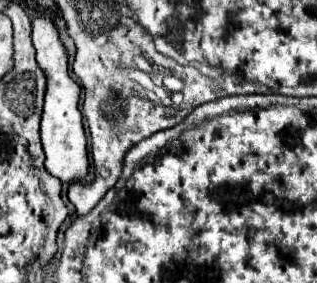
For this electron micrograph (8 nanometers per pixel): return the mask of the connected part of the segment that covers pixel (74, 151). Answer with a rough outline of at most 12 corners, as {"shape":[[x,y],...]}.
{"shape":[[49,18],[33,20],[45,72],[45,168],[63,184],[89,172],[79,86]]}

